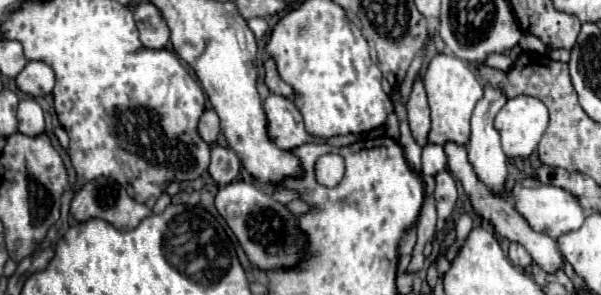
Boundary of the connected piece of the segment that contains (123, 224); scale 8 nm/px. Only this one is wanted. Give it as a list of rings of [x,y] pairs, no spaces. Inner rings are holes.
[[[96,178],[88,184],[84,184],[72,198],[72,206],[70,206],[70,214],[78,220],[90,220],[90,218],[102,218],[106,222],[110,222],[114,228],[118,230],[132,230],[136,228],[144,218],[148,218],[152,214],[152,210],[136,200],[132,200],[126,192],[126,188],[110,178]]]

